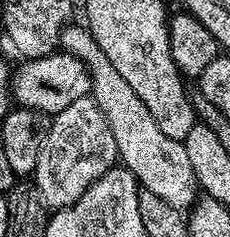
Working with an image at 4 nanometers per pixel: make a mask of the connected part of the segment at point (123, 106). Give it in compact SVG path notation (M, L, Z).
M68 24L59 36L62 52L81 59L91 73L90 97L101 107L105 119L109 123L109 131L113 131L113 139L117 139L119 161L128 169L142 188L153 191L153 195L161 195L169 207L180 211L190 210L197 200L197 186L193 175L193 166L189 164L189 154L185 152L182 141L169 139L169 135L161 132L161 127L153 123L153 115L149 115L149 107L137 99L133 87L121 79L113 63L105 56L105 51L97 47L93 35L82 24Z

